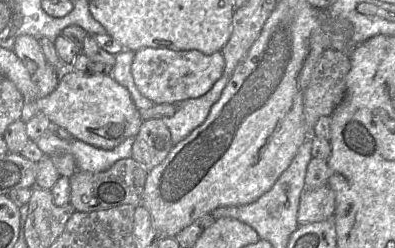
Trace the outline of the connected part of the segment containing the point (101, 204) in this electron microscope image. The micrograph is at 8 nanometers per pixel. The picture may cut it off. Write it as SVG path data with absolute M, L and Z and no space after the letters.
M131 158L115 162L109 169L100 172L77 171L70 178L70 201L76 211L94 212L130 204L135 208L141 204L149 171Z

